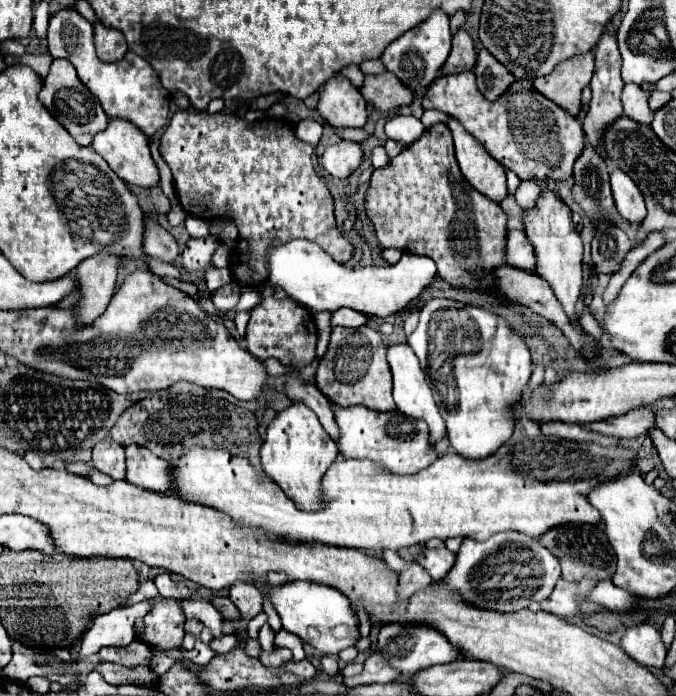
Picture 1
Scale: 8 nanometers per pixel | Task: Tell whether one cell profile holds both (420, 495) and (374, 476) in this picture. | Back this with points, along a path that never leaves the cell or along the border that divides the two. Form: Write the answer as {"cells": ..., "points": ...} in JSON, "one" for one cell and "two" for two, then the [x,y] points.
{"cells":"one","points":[[393,490]]}

